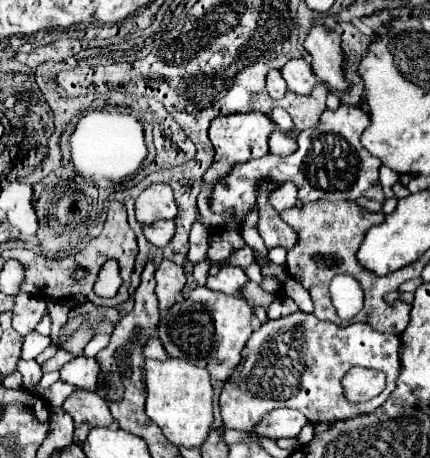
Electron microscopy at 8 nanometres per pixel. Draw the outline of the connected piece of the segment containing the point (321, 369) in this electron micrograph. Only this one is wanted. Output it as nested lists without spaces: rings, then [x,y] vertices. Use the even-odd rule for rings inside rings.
[[[302,311],[268,321],[252,333],[242,351],[242,363],[222,387],[222,425],[226,429],[250,431],[262,415],[278,407],[300,409],[310,423],[334,423],[362,413],[372,413],[396,389],[396,379],[400,373],[398,355],[398,337],[378,333],[366,323],[338,327],[328,321],[318,321],[314,315]],[[354,365],[372,367],[386,373],[386,389],[370,403],[340,403],[340,379]]]

